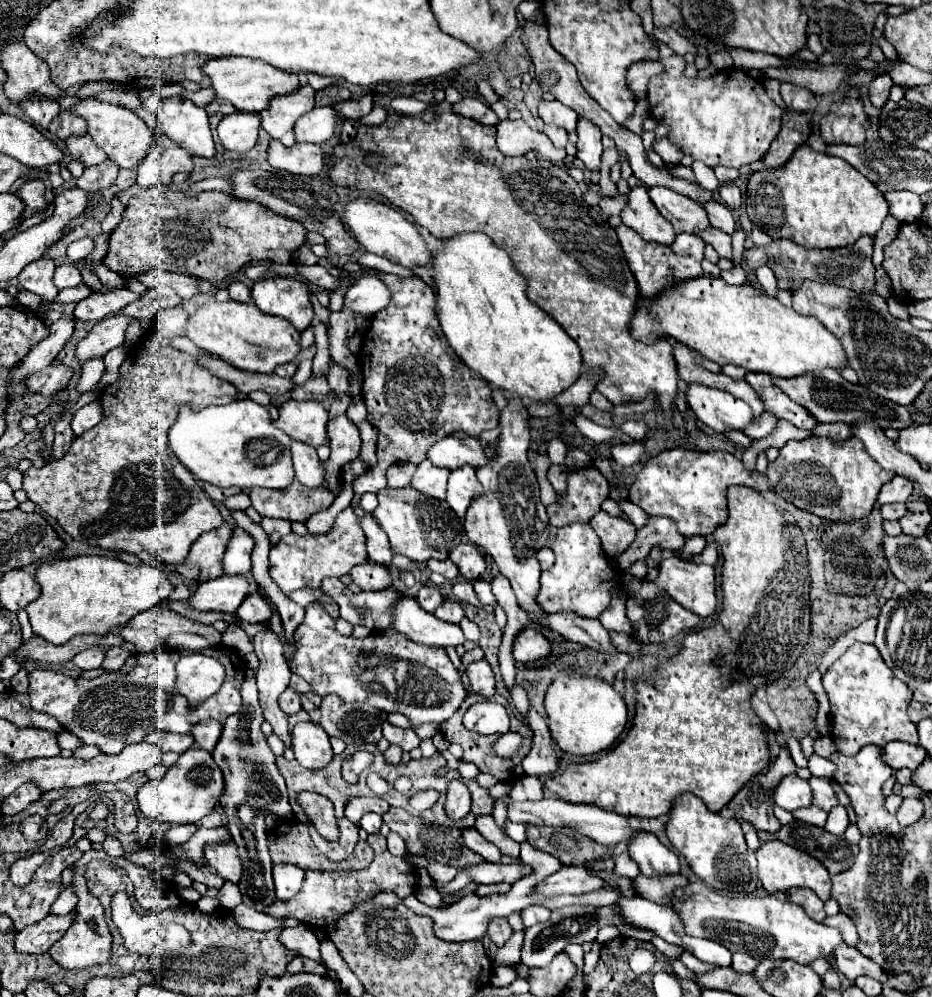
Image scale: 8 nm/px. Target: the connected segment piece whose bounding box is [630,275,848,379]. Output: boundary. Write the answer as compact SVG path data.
M710 275L682 281L674 289L664 291L652 303L644 303L640 299L630 331L638 341L644 343L652 343L658 337L674 337L718 365L732 363L748 371L768 373L772 377L784 377L784 379L792 379L796 375L804 375L810 371L824 371L824 369L842 371L848 367L840 339L836 339L836 335L832 335L818 319L800 315L792 307L784 307L778 299L766 295L760 289L754 289L750 285L734 287L728 285L724 279Z

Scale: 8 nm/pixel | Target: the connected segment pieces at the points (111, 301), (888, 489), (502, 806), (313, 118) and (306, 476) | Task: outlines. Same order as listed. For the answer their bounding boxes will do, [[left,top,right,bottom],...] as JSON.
[[74,287,140,321],[878,475,914,505],[492,797,510,831],[296,107,338,143],[290,441,322,487]]

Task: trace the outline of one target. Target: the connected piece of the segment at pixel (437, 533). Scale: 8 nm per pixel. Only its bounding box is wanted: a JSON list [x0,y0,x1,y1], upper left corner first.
[374,487,462,563]

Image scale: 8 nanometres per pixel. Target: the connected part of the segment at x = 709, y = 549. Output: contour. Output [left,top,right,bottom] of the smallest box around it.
[687,543,718,565]

